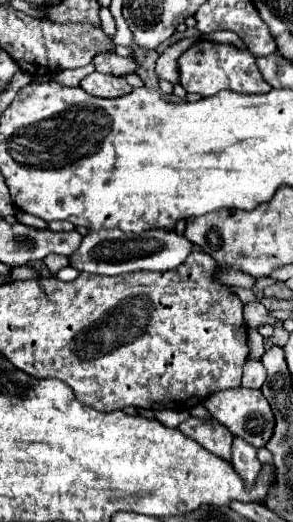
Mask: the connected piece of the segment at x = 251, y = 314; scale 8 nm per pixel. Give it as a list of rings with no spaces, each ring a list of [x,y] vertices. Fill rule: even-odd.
[[[259,301],[247,303],[245,309],[243,309],[243,313],[245,313],[247,325],[253,327],[253,329],[257,329],[257,327],[261,327],[261,325],[265,325],[265,323],[267,323],[267,325],[275,325],[275,323],[277,323],[277,319],[271,317],[269,309],[265,309]]]

